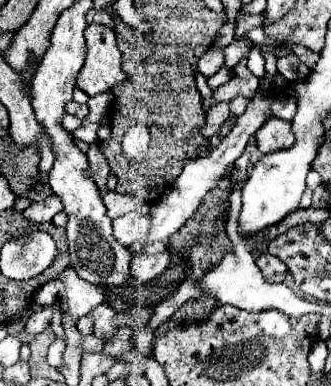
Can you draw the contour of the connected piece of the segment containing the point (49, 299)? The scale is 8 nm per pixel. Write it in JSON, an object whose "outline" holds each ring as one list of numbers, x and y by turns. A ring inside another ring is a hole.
{"outline":[[74,267,64,269,64,271,60,273,60,277,44,283,44,285,35,292,34,300,42,306,50,306,57,296,60,298,60,303,62,303,62,311,68,311,74,319,84,317,92,307,104,303,104,289,102,289,102,285,92,285,92,283,80,279]]}

